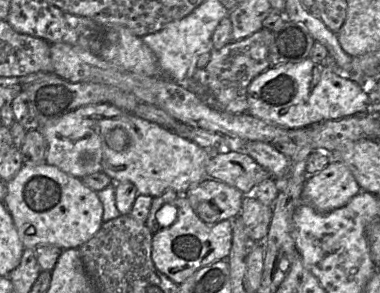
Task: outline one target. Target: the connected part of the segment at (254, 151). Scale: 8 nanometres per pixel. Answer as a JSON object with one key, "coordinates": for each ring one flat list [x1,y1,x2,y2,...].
{"coordinates":[[247,141,239,145,241,145,240,149,243,152,271,173,274,179,279,180,288,172,290,159,278,152,272,144,261,141]]}

